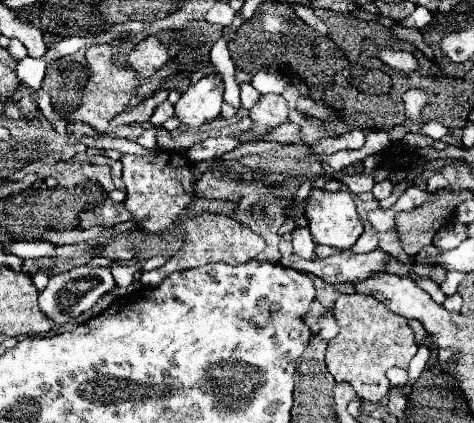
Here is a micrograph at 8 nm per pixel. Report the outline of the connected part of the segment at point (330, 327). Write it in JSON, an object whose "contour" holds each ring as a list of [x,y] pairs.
{"contour":[[[332,306],[332,308],[329,308],[327,310],[326,314],[320,320],[320,323],[319,323],[320,331],[318,331],[317,335],[325,341],[330,341],[339,332],[339,328],[336,324],[333,311],[334,311],[334,306]]]}

